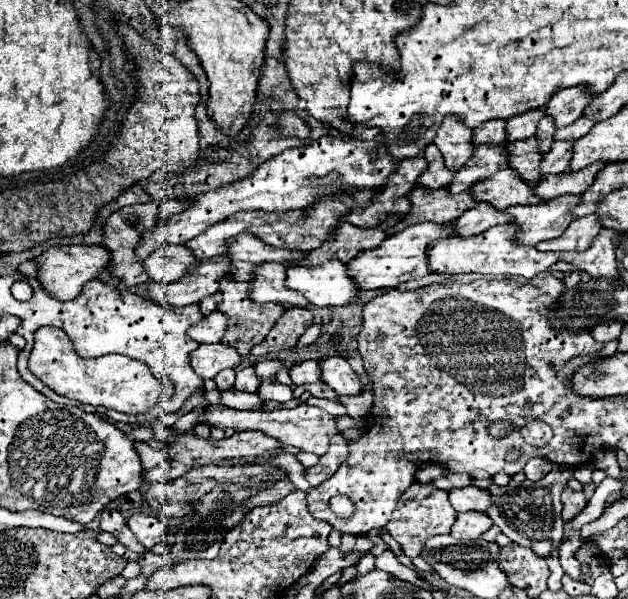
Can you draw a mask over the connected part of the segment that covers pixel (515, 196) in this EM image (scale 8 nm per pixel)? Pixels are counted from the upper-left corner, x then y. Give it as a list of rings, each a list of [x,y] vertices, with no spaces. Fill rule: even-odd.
[[[508,168],[482,182],[476,182],[472,186],[472,194],[478,202],[488,202],[498,210],[506,210],[508,206],[516,204],[544,202],[542,198],[536,198],[536,194],[532,194],[532,186],[520,182],[520,178],[516,178],[516,174],[512,174],[512,170]]]

